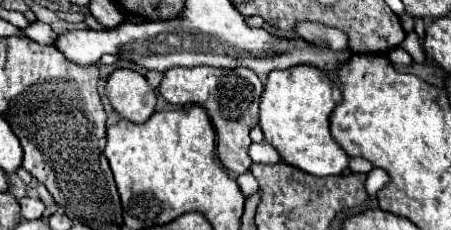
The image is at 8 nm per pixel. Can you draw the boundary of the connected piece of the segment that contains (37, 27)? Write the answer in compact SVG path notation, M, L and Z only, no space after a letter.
M38 20L21 31L40 44L54 44L58 37L48 24Z

